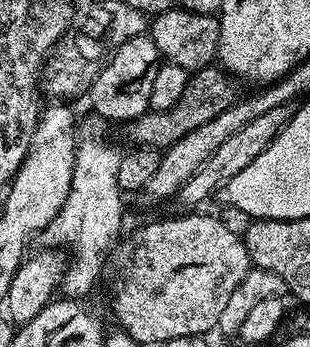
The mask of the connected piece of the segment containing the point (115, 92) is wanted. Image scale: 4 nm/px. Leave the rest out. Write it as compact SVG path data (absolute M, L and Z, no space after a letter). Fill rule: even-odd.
M149 35L137 36L115 48L89 90L88 99L94 103L93 111L107 122L125 122L143 116L150 108L152 78L156 78L159 63L158 51Z

